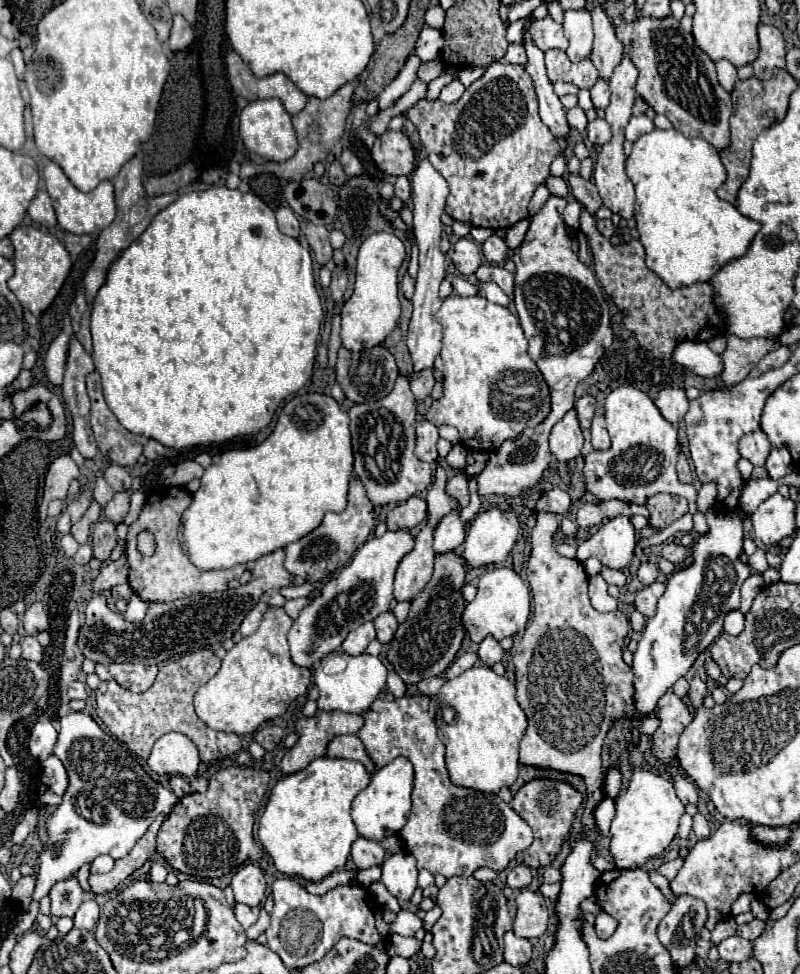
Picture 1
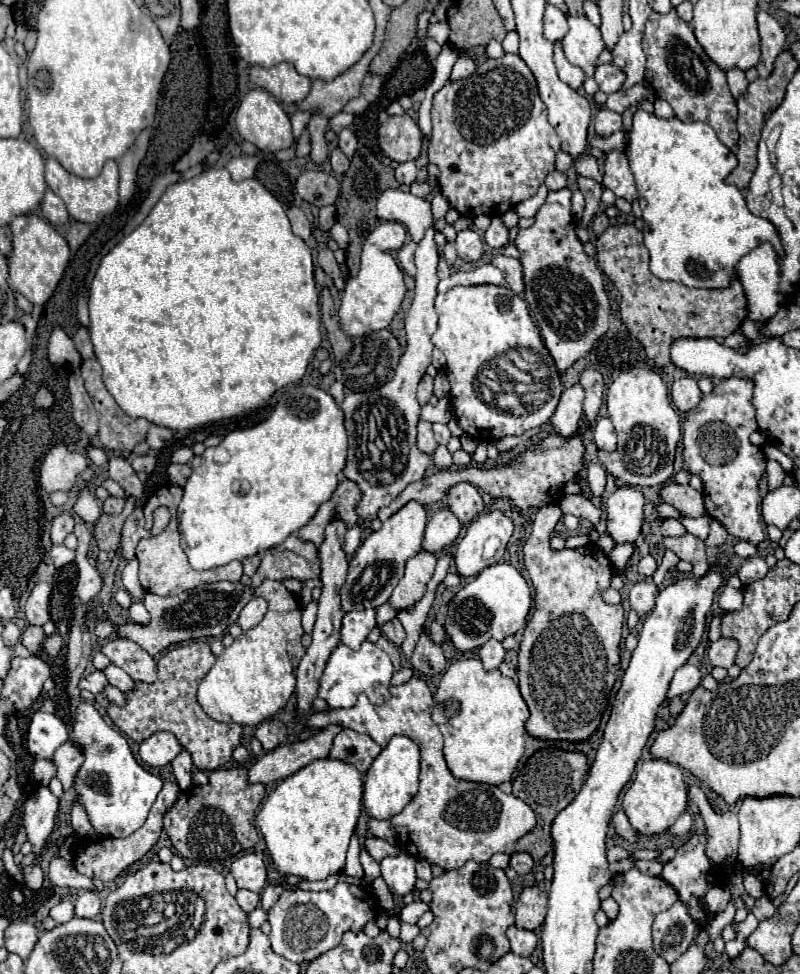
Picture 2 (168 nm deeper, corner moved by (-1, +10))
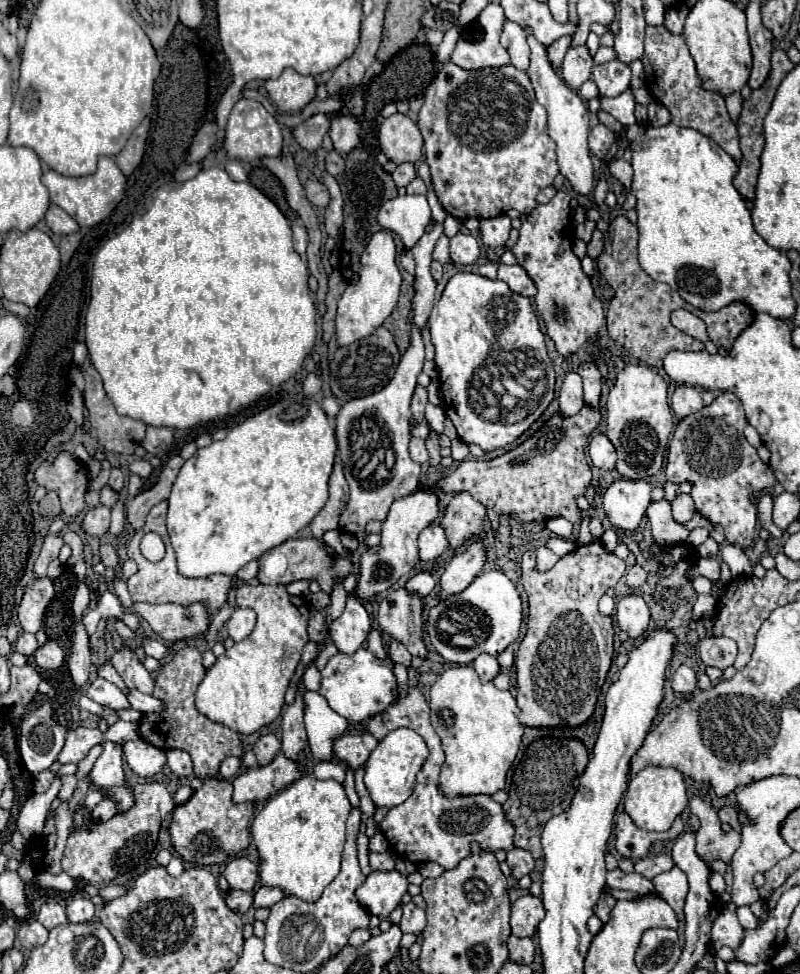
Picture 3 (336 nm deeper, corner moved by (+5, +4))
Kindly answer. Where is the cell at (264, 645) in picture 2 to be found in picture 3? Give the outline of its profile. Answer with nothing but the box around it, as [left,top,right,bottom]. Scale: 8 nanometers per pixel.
[196,585,308,735]

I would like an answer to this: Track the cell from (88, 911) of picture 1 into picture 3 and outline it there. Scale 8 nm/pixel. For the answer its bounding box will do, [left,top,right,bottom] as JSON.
[66,897,94,923]

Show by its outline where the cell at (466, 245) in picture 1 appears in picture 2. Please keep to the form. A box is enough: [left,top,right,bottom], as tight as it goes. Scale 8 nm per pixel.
[456,229,484,261]

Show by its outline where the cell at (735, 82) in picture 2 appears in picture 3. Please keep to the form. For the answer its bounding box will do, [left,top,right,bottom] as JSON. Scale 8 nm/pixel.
[726,93,742,121]

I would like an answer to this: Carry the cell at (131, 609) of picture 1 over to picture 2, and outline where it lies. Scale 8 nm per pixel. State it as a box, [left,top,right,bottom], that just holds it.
[128,601,150,625]

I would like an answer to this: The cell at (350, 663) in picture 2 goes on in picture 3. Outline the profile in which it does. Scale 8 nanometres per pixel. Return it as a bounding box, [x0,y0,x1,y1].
[320,649,396,723]

